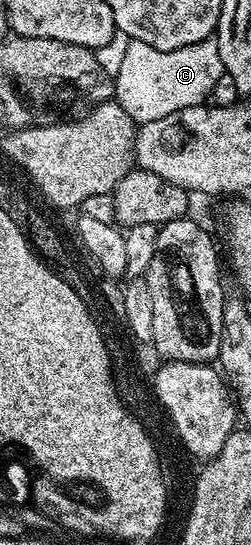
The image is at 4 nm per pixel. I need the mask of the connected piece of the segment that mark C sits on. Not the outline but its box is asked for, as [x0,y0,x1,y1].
[113,38,224,124]

